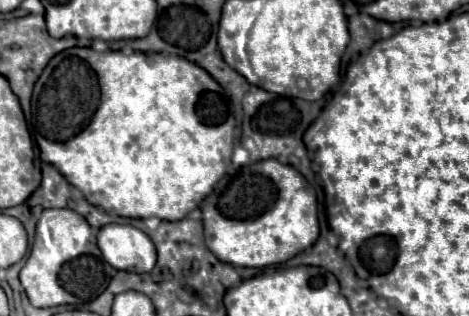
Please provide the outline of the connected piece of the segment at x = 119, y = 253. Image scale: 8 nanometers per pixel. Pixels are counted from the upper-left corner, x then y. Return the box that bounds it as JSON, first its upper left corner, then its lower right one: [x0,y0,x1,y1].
[97,225,157,273]

